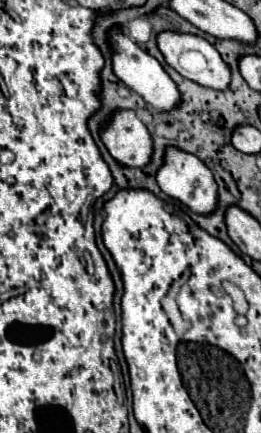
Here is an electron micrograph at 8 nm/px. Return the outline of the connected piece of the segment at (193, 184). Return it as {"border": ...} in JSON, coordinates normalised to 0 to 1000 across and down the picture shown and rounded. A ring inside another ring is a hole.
{"border":[[[636,339],[628,367],[621,367],[621,386],[598,395],[598,418],[605,418],[613,436],[636,450],[697,464],[705,473],[720,473],[751,492],[797,497],[828,478],[828,464],[835,464],[828,418],[820,418],[805,390],[751,358],[736,358],[736,353],[690,349],[682,339]]]}

